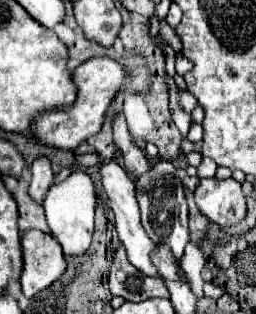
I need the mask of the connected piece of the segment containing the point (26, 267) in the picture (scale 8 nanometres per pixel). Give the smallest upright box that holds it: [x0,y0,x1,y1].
[21,229,65,297]

